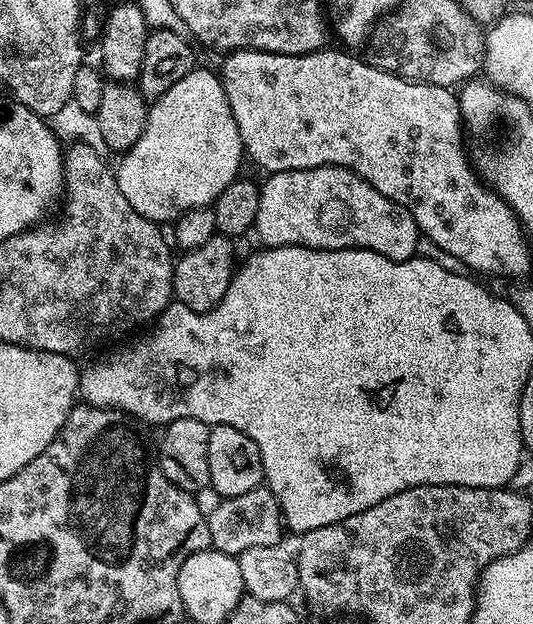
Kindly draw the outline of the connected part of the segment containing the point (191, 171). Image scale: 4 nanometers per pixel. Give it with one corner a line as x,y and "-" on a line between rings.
197,66
190,74
186,74
186,78
170,86
166,94
151,101
142,138
138,138
129,152
119,157
120,169
115,169
114,175
122,194
126,194
126,202
130,202
138,214
153,222
172,222
184,212
207,208
215,202
218,194
222,194
222,190
226,190
226,186
230,186
230,182
241,175
240,159
243,161
245,156
244,144
226,98
223,79
217,73
215,76
203,66

